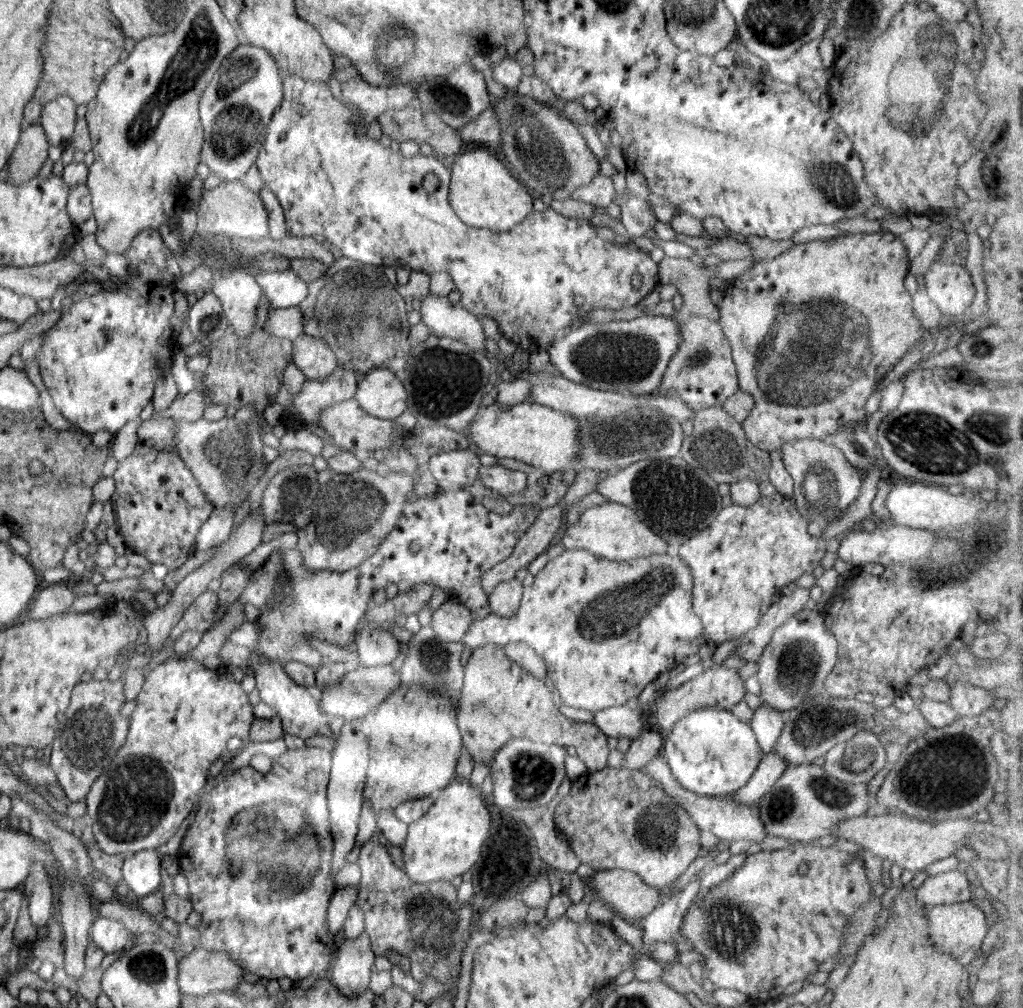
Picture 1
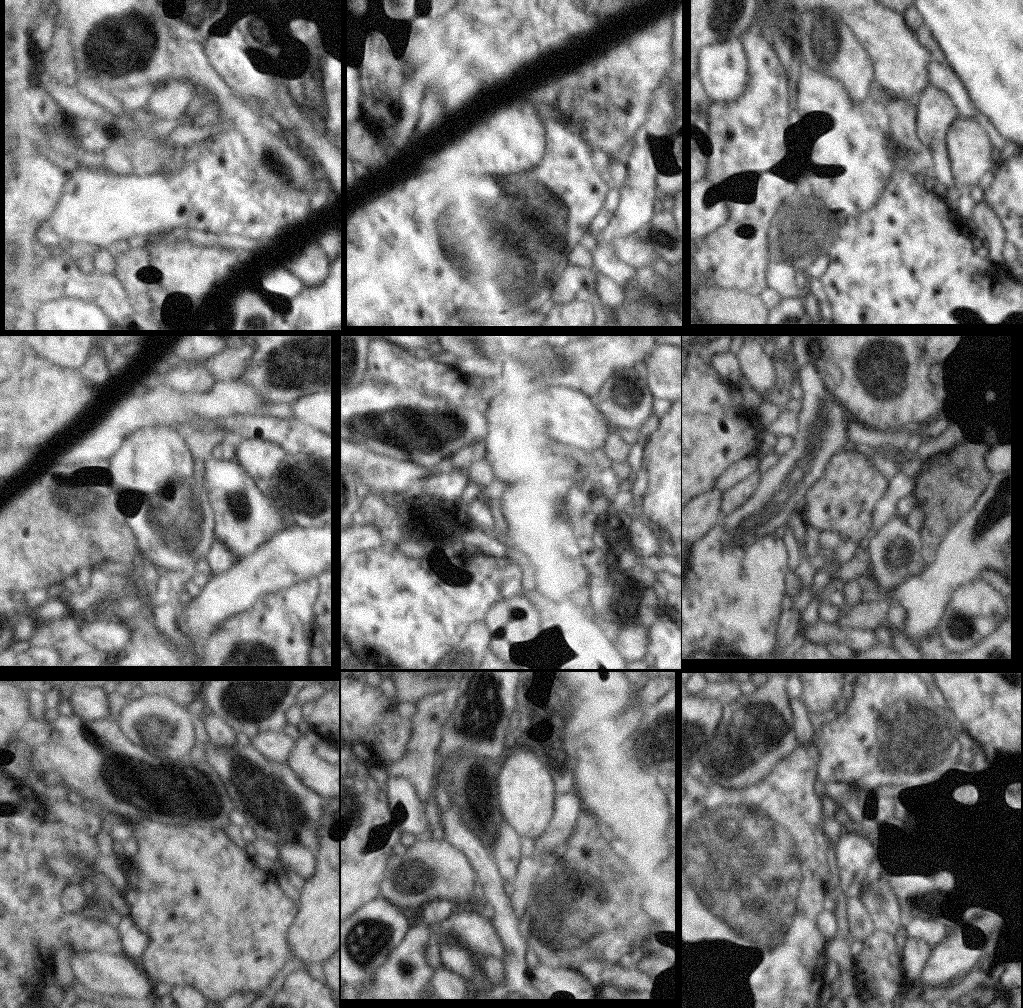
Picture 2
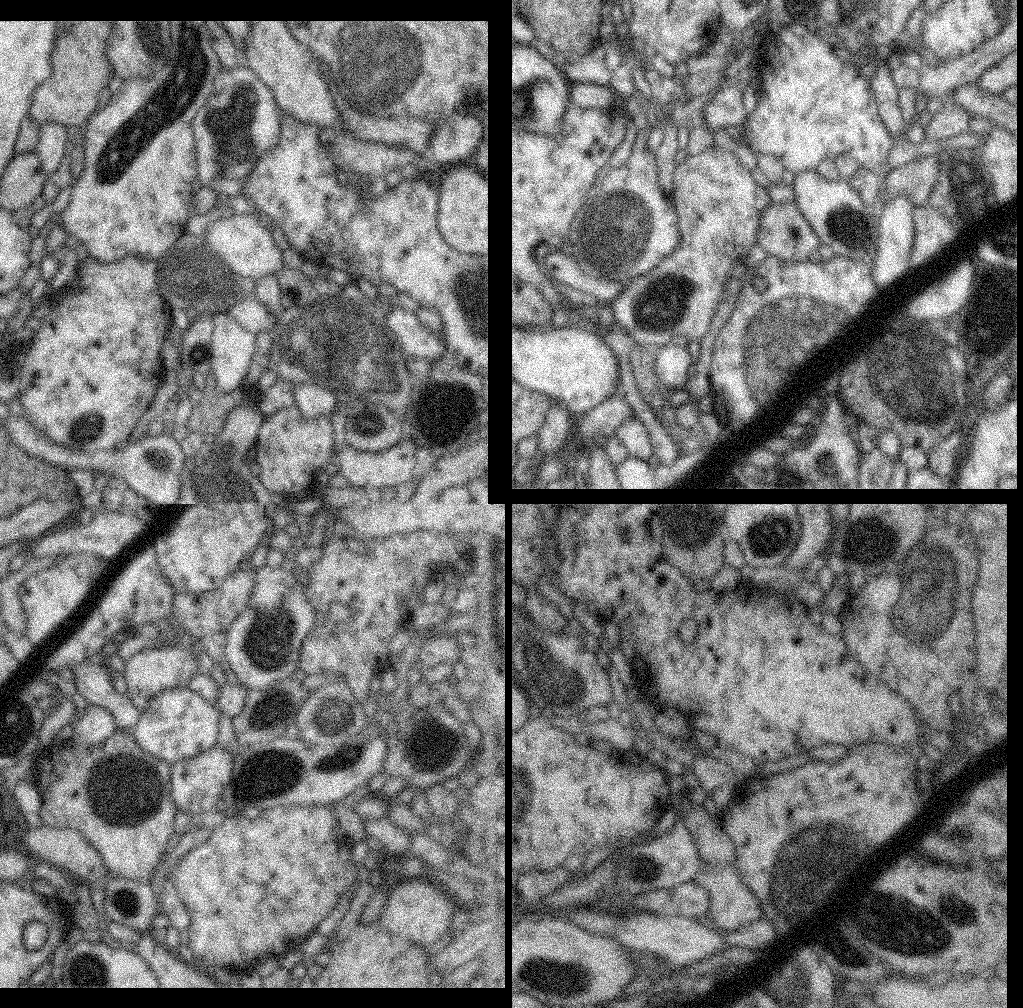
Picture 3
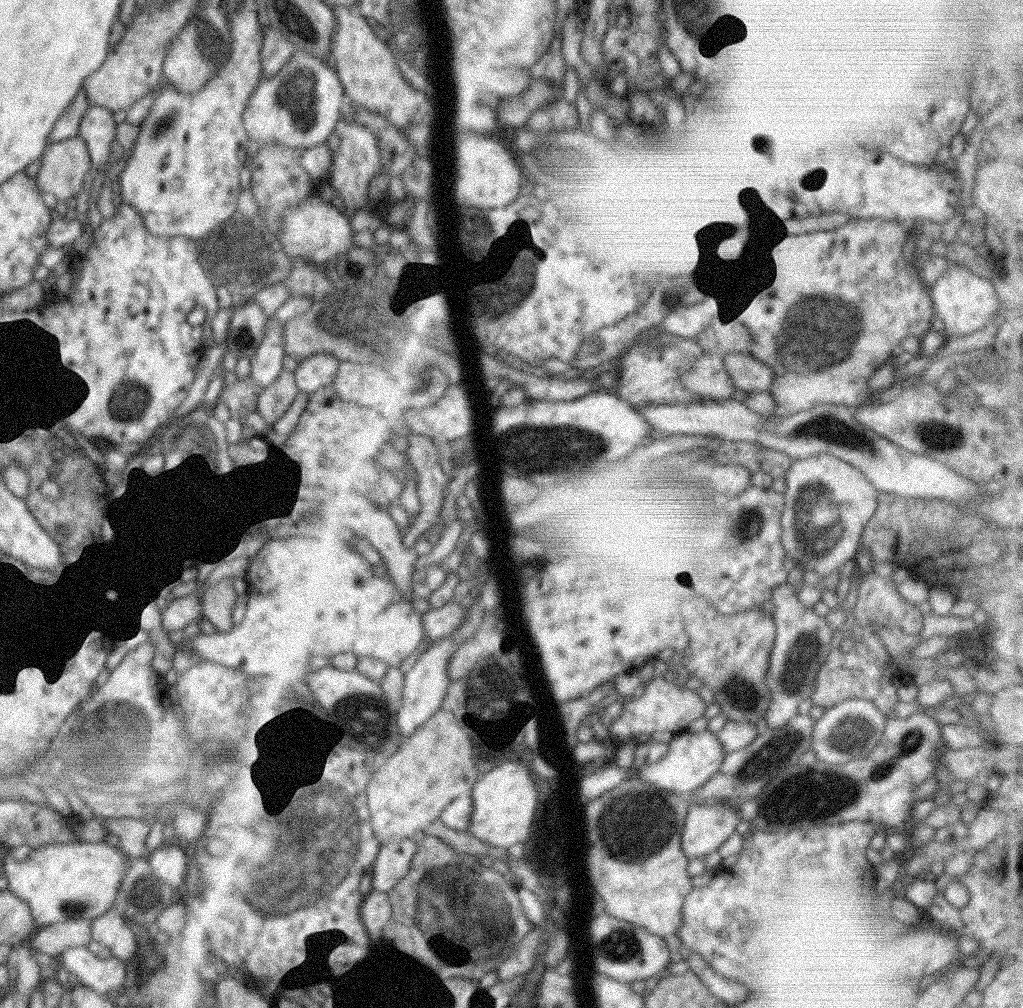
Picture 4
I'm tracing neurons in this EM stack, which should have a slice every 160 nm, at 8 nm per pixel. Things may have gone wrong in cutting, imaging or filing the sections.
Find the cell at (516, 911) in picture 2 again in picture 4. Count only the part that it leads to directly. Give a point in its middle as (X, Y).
(465, 844)

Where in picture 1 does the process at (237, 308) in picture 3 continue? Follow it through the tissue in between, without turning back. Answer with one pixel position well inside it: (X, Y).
(285, 289)

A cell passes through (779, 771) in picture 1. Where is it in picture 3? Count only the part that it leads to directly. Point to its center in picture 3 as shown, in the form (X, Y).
(197, 784)

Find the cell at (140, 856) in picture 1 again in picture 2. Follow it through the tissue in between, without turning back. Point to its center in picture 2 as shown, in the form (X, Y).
(855, 853)

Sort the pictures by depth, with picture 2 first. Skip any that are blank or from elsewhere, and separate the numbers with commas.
2, 4, 3, 1

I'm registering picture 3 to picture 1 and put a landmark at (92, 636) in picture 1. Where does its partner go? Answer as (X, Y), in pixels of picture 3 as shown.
(610, 130)

